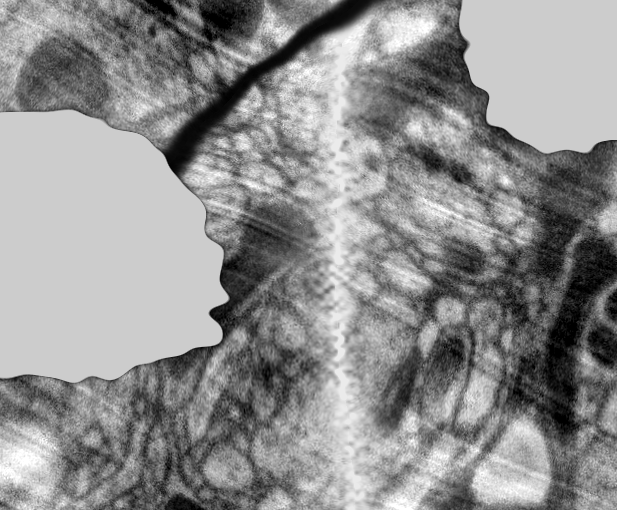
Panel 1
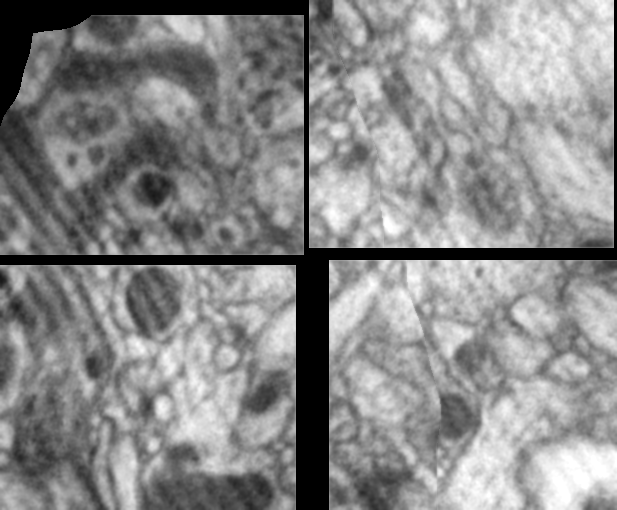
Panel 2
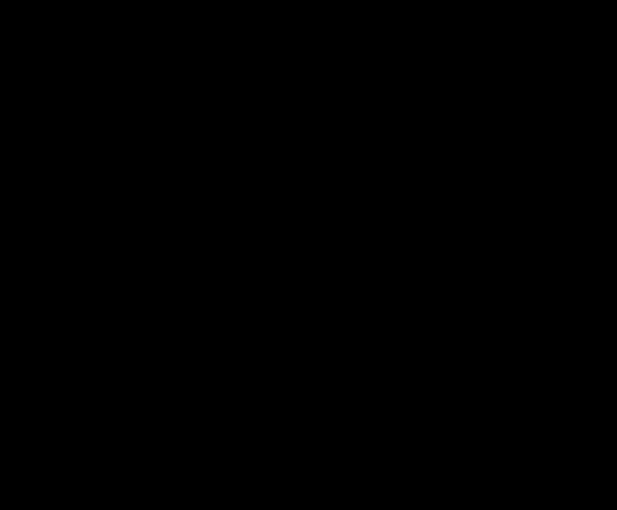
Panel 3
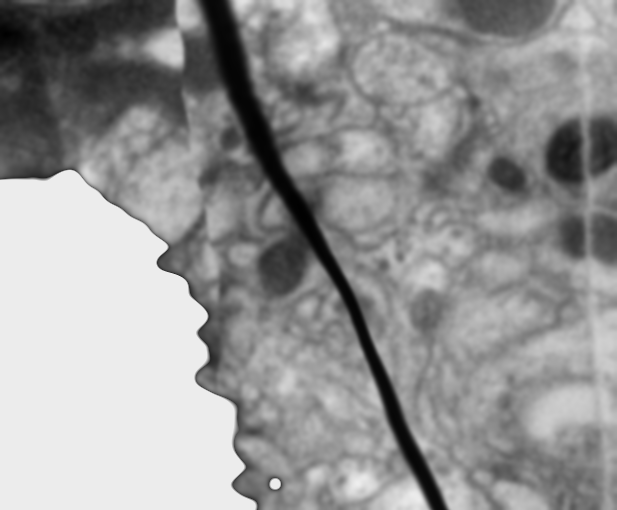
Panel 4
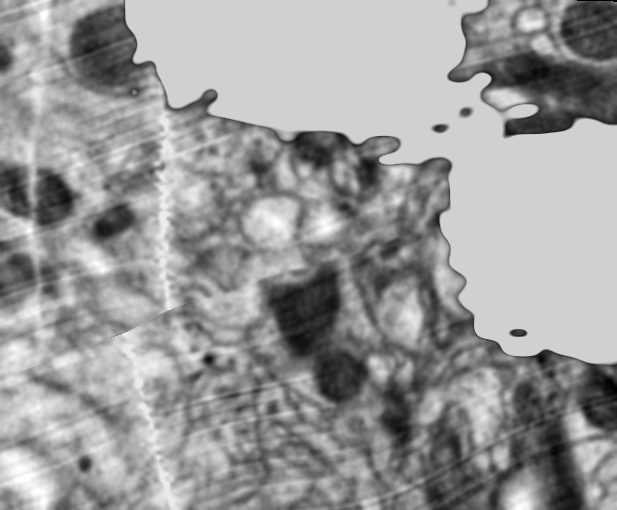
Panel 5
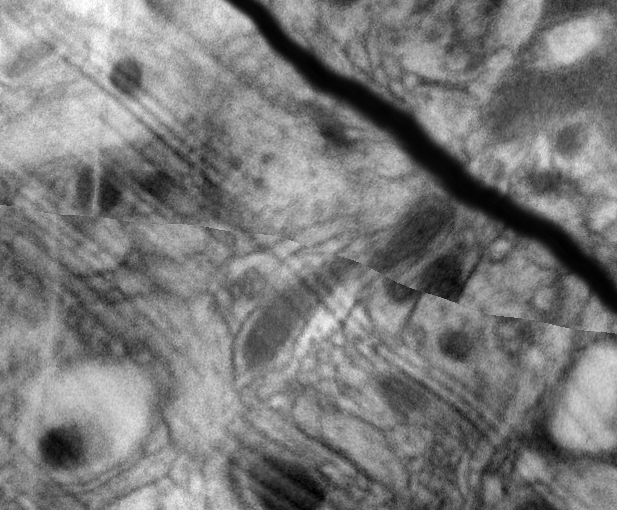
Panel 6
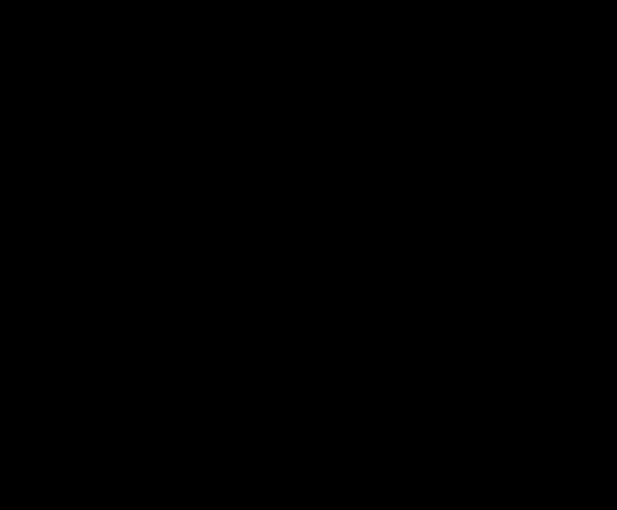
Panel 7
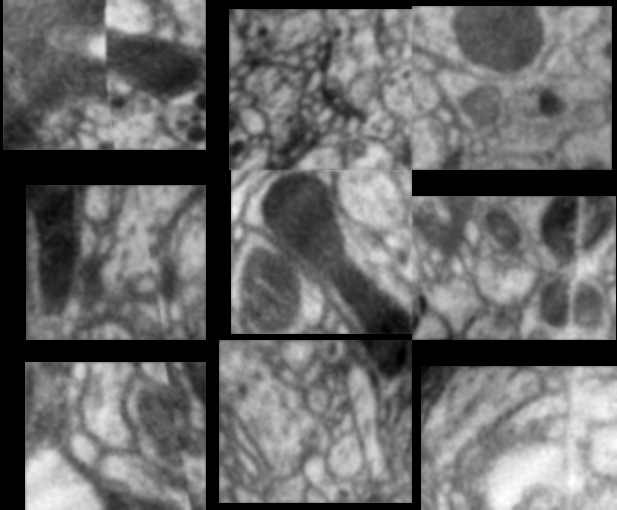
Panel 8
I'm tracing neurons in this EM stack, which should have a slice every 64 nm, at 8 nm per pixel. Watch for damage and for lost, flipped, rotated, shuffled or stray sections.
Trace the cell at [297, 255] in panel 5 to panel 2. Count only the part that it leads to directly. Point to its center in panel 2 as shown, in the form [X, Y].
[396, 316]

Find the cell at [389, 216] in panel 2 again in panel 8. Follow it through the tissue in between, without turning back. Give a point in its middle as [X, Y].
[372, 160]

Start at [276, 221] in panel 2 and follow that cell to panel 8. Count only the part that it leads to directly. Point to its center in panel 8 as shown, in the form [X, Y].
[279, 92]

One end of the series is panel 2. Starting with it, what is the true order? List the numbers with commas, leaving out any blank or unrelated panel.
2, 6, 1, 8, 4, 5

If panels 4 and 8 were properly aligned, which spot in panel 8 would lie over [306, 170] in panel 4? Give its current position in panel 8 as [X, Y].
[330, 169]

